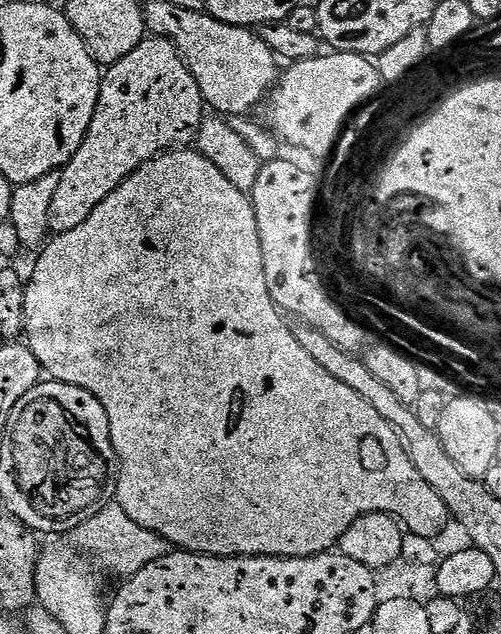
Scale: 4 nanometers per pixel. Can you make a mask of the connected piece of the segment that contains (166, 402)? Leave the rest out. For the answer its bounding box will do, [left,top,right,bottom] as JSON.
[24,149,451,557]

